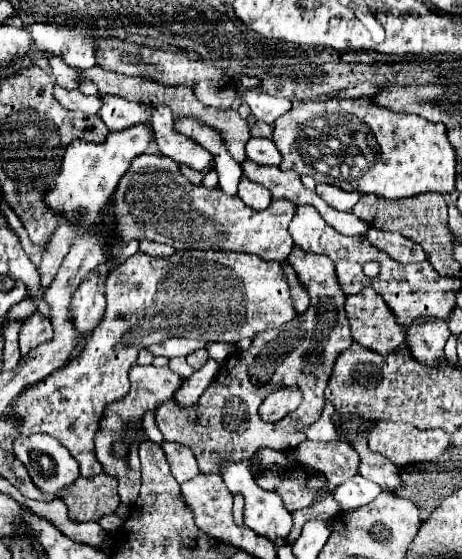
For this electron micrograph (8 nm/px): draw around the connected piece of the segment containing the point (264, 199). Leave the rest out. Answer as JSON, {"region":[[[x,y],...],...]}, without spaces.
{"region":[[[241,178],[239,182],[239,192],[237,196],[253,210],[265,210],[271,204],[271,194],[261,188],[261,184],[251,184],[251,180]]]}

